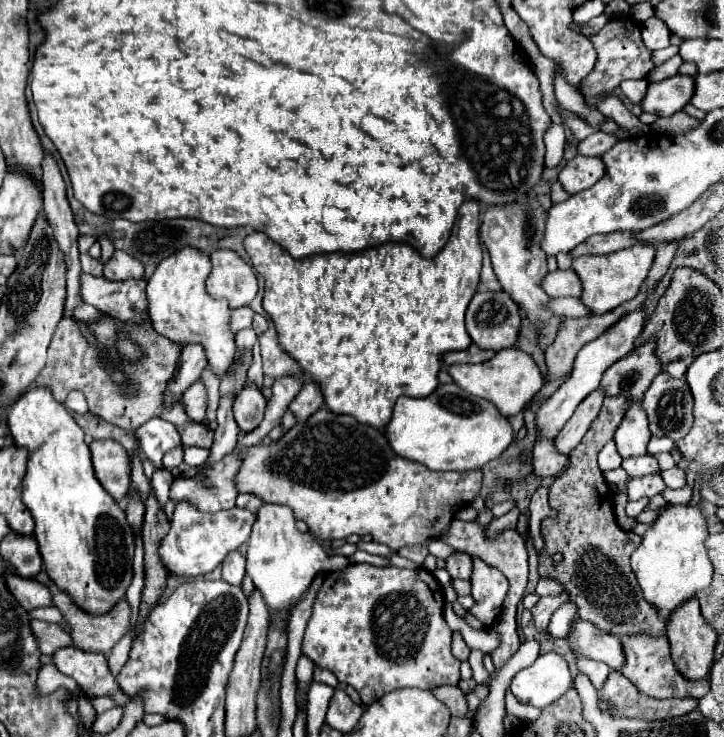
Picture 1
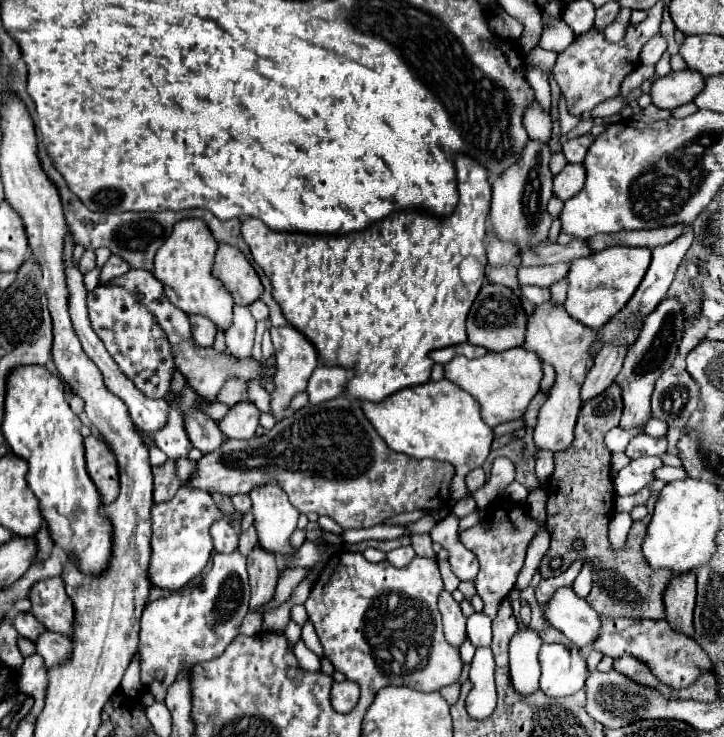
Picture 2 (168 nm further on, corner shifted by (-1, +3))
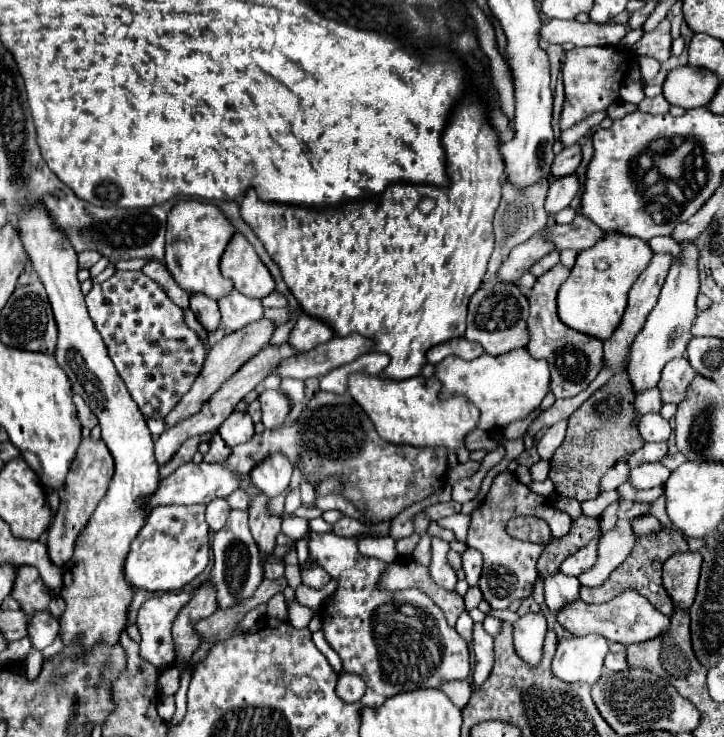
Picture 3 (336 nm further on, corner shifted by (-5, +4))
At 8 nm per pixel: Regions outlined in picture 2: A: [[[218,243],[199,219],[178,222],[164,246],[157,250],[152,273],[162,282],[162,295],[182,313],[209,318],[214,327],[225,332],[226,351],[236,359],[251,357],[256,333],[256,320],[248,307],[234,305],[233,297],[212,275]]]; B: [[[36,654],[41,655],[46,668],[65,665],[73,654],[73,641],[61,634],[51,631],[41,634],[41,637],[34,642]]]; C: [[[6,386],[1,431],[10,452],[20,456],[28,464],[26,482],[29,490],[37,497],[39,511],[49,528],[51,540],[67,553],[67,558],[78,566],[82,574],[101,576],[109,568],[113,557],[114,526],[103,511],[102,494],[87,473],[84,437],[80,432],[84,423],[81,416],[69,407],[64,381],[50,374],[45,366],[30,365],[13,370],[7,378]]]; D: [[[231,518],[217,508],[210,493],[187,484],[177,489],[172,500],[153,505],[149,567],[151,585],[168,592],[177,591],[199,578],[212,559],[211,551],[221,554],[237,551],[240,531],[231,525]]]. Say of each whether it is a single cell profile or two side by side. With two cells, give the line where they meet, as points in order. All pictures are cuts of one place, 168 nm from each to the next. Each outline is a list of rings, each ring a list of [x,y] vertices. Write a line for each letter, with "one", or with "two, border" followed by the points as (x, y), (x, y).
A: two, border (234, 305), (232, 308), (232, 321), (230, 326), (224, 331)
B: one
C: one
D: two, border (229, 522), (225, 519), (220, 519), (210, 526), (209, 530), (214, 549)

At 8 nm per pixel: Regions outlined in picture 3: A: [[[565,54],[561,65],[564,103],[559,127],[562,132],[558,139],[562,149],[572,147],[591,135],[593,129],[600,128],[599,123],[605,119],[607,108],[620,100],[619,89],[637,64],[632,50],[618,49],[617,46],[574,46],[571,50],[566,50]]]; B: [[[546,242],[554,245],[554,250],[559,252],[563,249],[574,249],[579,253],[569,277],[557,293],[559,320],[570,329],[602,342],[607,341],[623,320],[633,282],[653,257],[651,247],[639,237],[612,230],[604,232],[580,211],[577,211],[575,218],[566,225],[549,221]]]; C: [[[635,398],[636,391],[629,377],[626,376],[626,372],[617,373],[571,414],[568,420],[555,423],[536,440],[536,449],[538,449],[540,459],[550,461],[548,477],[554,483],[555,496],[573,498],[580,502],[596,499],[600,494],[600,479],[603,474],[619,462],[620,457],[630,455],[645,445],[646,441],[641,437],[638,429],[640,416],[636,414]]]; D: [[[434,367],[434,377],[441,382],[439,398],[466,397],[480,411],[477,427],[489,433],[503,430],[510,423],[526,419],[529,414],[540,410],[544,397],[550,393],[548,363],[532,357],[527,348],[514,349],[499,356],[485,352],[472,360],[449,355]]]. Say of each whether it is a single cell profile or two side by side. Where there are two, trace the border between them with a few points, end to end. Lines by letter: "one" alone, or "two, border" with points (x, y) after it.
A: two, border (605, 111), (593, 112), (562, 132)
B: two, border (605, 232), (595, 243), (578, 252)
C: two, border (568, 420), (564, 436), (554, 450), (550, 460)
D: one

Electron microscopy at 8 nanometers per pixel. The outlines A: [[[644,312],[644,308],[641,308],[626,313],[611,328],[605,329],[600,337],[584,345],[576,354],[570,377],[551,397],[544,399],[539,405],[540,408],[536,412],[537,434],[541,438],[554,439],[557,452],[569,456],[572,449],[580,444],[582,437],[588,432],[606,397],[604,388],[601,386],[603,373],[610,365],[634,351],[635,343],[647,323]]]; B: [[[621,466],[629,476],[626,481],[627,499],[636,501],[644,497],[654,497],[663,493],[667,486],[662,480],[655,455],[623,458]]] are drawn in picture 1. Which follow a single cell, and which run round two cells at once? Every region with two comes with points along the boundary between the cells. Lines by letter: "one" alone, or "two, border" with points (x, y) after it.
A: two, border (600, 386), (598, 385), (575, 408), (557, 432), (555, 438)
B: two, border (658, 472), (651, 472), (641, 476), (629, 476)

